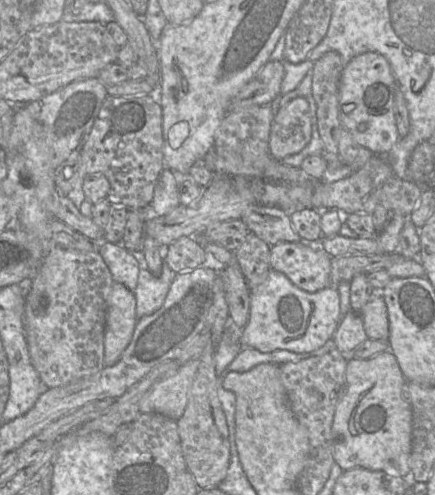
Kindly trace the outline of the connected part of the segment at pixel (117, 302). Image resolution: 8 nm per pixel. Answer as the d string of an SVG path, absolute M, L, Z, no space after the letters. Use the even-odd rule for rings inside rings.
M114 283L107 301L104 363L112 366L130 343L138 320L134 291Z

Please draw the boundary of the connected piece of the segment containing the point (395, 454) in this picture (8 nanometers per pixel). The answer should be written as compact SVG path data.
M391 351L369 359L351 359L346 367L345 388L337 404L333 425L333 457L335 464L344 471L365 468L382 471L392 477L409 475L407 456L412 448L412 409L405 397L407 379Z

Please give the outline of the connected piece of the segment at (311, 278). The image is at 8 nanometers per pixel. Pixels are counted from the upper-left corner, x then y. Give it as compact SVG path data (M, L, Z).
M282 242L271 246L271 268L286 275L298 288L316 292L329 287L331 256L324 249L312 249L304 242Z

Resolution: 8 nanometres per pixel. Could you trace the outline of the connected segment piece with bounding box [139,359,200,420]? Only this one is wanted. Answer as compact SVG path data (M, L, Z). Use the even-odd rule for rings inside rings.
M199 359L181 364L178 370L156 383L142 399L140 414L158 413L178 420L186 409L199 365Z

